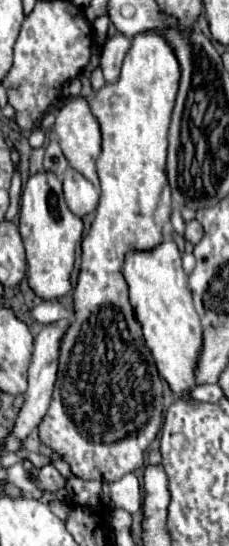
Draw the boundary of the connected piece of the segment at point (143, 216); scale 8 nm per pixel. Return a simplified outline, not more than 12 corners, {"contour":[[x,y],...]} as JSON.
{"contour":[[131,42],[91,110],[101,200],[39,438],[83,480],[161,428],[123,256],[163,240],[179,60]]}

